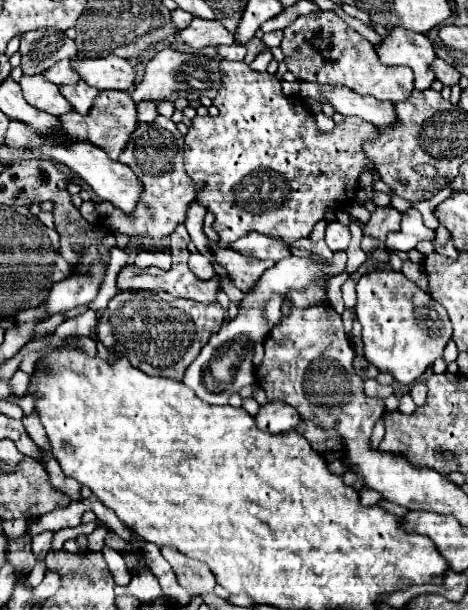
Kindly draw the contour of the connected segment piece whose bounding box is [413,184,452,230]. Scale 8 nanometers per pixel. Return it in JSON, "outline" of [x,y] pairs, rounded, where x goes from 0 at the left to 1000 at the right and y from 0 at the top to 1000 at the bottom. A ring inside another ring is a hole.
{"outline":[[[957,302],[949,310],[940,311],[923,326],[882,334],[885,339],[900,349],[902,359],[910,372],[932,377],[940,367],[927,356],[925,343],[944,330],[962,323],[966,310]]]}

